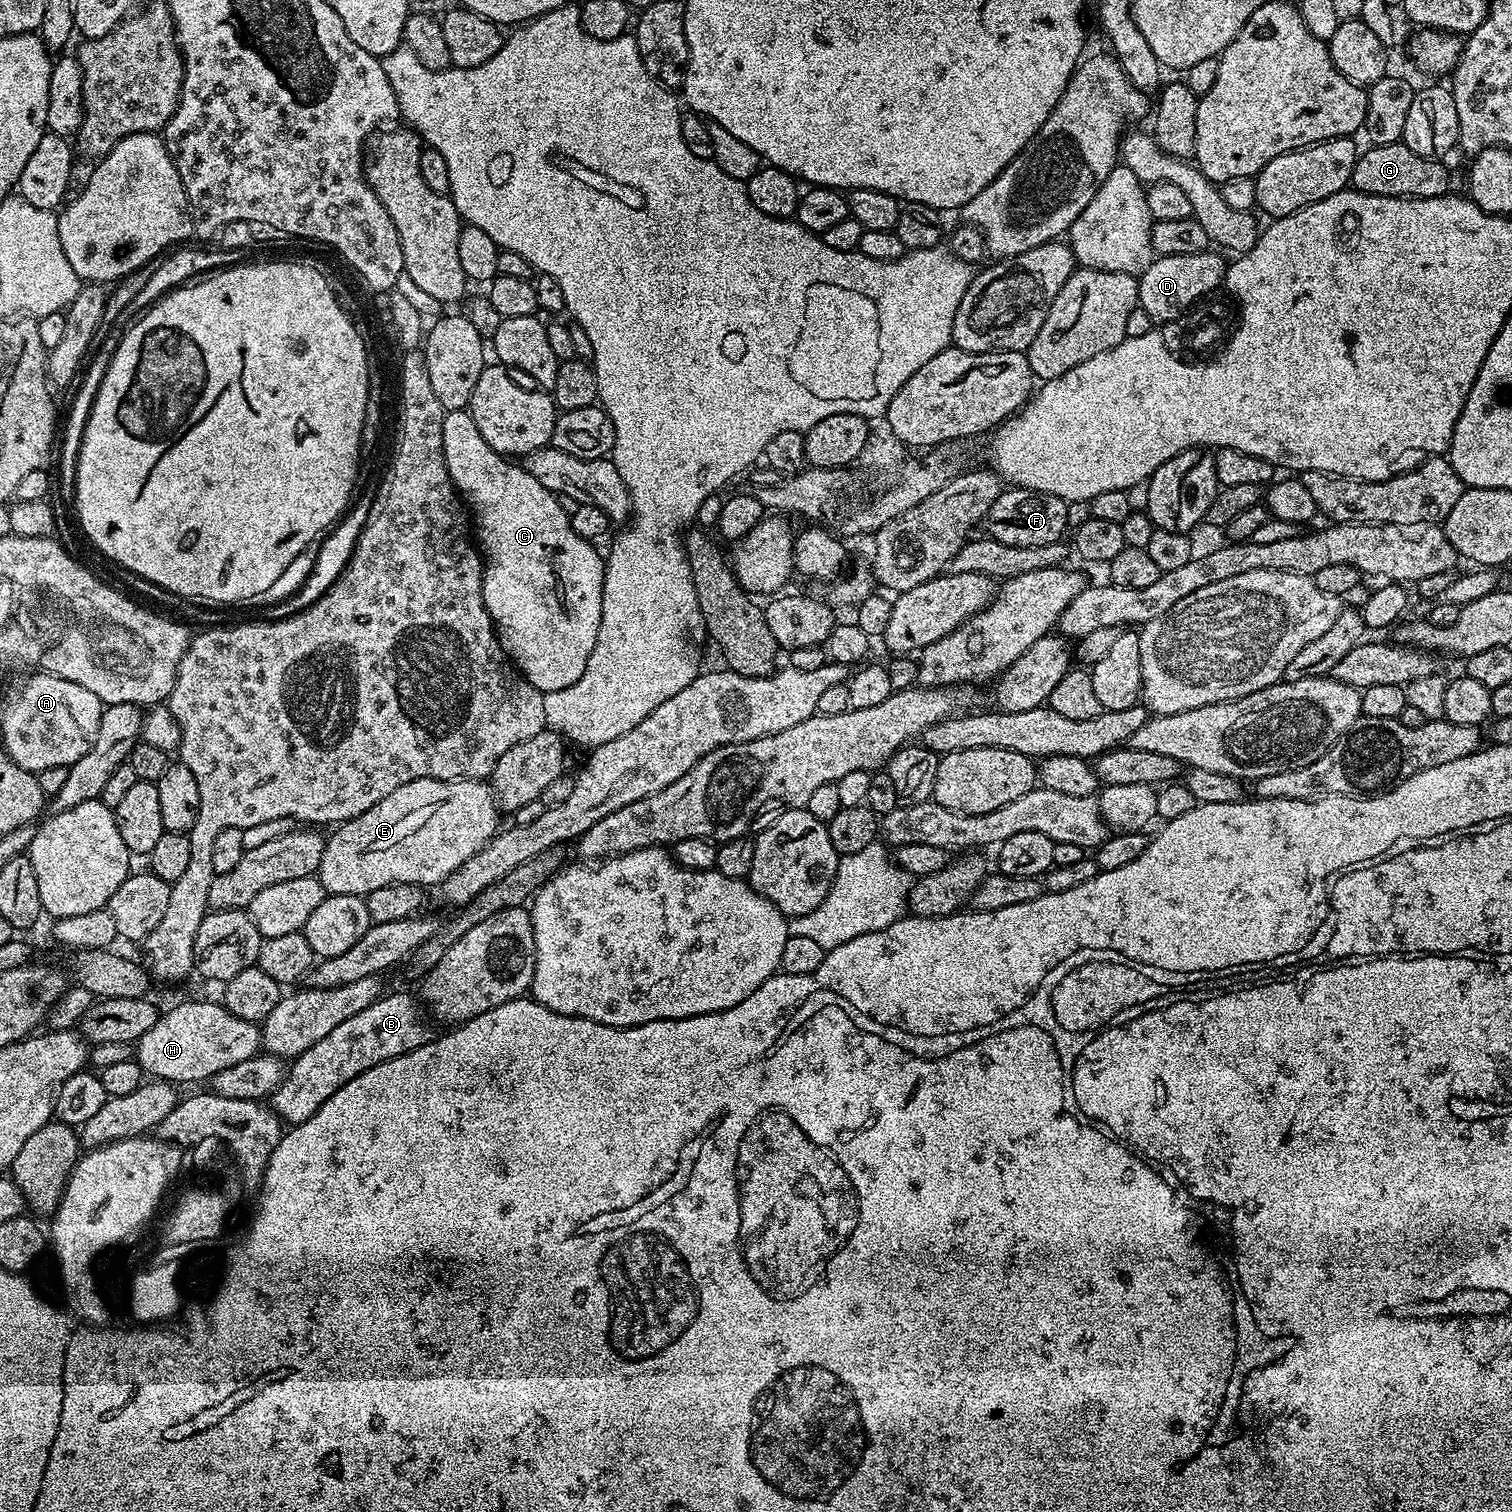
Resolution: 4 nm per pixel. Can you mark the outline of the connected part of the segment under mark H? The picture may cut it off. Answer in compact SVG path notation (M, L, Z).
M188 1000L185 1004L176 1004L172 1009L167 1012L167 1010L161 1011L158 1022L154 1022L154 1026L150 1026L150 1030L146 1030L146 1034L142 1034L142 1038L137 1040L134 1045L134 1059L136 1059L141 1066L143 1066L145 1073L149 1077L158 1080L167 1080L177 1086L183 1086L183 1084L196 1084L199 1080L203 1082L208 1082L211 1080L212 1076L218 1074L222 1070L226 1070L227 1067L237 1066L238 1062L244 1062L246 1059L250 1059L257 1055L262 1048L262 1028L259 1023L251 1024L246 1022L242 1018L238 1018L234 1014L230 1014L226 1009L224 1009L223 1003L217 1002L216 1004L212 1000Z

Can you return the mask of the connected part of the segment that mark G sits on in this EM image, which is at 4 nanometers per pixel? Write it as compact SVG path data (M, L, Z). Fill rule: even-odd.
M1402 142L1399 144L1374 144L1357 155L1351 187L1357 192L1375 196L1413 196L1434 198L1449 195L1448 168L1443 159L1431 160L1414 154Z

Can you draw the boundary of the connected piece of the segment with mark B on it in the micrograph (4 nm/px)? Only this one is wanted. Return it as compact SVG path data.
M391 992L375 1000L366 1010L362 1010L362 1014L346 1018L342 1026L334 1026L322 1042L314 1042L310 1050L291 1061L292 1066L290 1064L287 1069L284 1081L270 1097L271 1107L285 1125L306 1122L306 1118L313 1116L322 1102L330 1098L330 1094L342 1090L350 1078L358 1078L358 1074L390 1058L418 1050L418 1046L433 1039L434 1031L428 1025L429 1017L421 1001L413 993L412 997L408 992Z

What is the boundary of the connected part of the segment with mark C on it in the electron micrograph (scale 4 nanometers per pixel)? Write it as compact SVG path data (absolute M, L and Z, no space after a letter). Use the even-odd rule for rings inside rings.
M466 410L459 412L445 411L444 421L442 422L442 454L446 458L446 470L452 479L452 485L463 503L466 505L467 511L470 513L471 519L474 521L474 536L478 541L478 547L482 553L484 561L484 577L482 578L482 598L486 610L492 619L492 626L496 630L496 639L500 642L500 648L504 655L508 657L516 666L517 672L521 676L525 676L539 692L557 692L558 690L566 690L566 686L574 686L578 682L578 678L582 678L582 670L586 670L586 662L590 662L590 654L594 650L594 642L598 638L598 630L602 622L602 586L604 585L604 566L605 557L600 556L600 552L595 543L586 538L578 538L578 534L574 534L574 526L569 509L563 508L559 504L557 493L546 490L546 486L542 486L542 482L538 482L538 478L534 478L529 474L527 467L518 465L507 456L500 456L490 446L486 446L486 442L482 438L482 434L478 434L478 426L474 426L474 418Z

